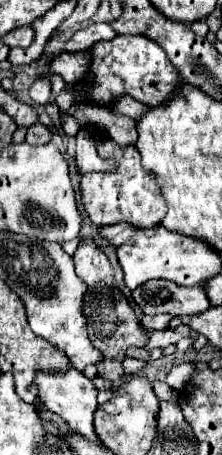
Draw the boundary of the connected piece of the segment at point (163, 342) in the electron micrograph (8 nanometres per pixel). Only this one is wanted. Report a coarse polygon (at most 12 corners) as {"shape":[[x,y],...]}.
{"shape":[[185,326],[149,332],[147,350],[167,348],[189,336]]}

